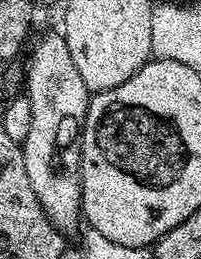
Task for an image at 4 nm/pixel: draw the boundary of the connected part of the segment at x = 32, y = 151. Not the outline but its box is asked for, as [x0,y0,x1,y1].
[22,33,91,235]

